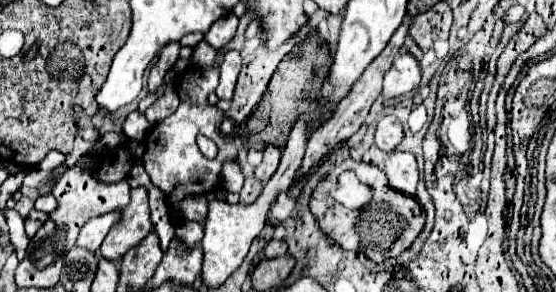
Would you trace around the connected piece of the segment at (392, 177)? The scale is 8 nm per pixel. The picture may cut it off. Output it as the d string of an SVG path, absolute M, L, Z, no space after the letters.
M391 151L385 161L385 175L389 183L407 195L415 195L415 187L419 181L419 171L417 171L417 161L413 153L405 151Z

